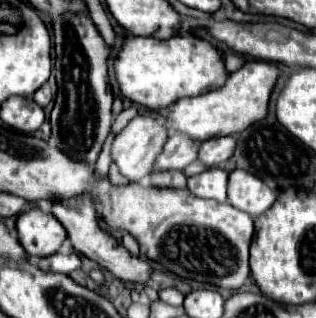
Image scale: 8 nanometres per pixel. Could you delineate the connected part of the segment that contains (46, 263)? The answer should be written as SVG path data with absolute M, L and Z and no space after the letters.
M71 251L71 253L53 253L49 257L37 259L37 267L41 271L69 275L71 271L75 271L75 269L81 267L81 259L79 259L79 255L75 251Z

